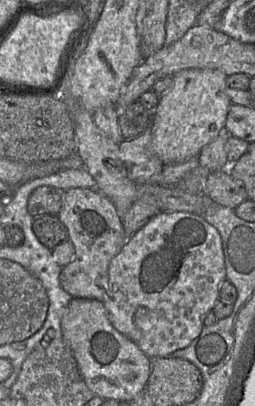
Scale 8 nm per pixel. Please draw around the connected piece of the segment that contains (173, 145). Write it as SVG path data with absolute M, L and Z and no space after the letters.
M186 69L173 76L172 86L152 112L151 149L163 164L176 164L198 156L201 149L225 128L232 104L226 94L227 75L217 69Z

